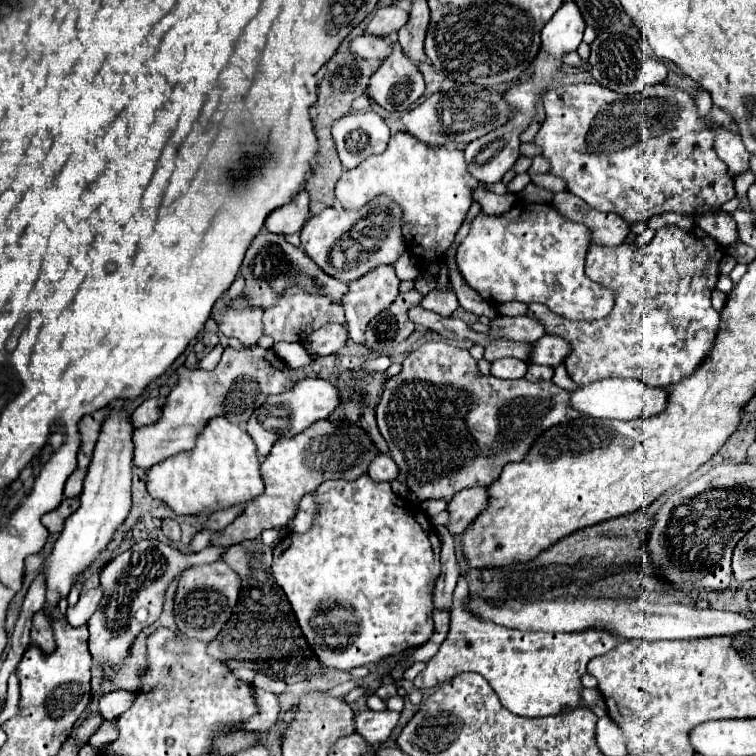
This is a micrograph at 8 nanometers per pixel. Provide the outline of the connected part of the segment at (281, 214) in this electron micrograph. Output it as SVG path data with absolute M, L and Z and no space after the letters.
M300 191L288 205L282 205L280 209L268 215L268 221L264 221L264 229L280 235L298 233L310 215L308 203L310 203L308 193Z

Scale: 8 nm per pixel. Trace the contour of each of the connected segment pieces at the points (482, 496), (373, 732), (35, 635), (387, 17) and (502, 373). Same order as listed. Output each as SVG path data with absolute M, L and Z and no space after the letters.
M472 487L456 493L452 501L448 503L446 511L450 513L448 529L452 535L460 535L476 517L486 509L488 503L488 493L484 487Z
M362 711L354 715L356 733L362 737L390 737L392 729L398 723L400 713L396 711Z
M44 611L36 613L34 621L32 621L32 633L30 633L30 639L34 645L38 645L44 653L52 653L56 643L54 643L54 637L52 637L52 627L50 627L50 621L46 617Z
M388 5L388 7L376 9L372 21L368 23L366 33L386 37L392 31L398 31L404 25L404 21L408 21L408 13L398 5Z
M498 359L492 363L492 375L498 379L520 379L526 375L526 361L520 359Z

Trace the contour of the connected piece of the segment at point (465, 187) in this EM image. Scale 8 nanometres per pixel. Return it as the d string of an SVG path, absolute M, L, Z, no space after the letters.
M396 133L380 155L368 157L356 169L346 171L336 183L336 199L346 209L360 209L364 203L384 193L404 211L402 233L408 251L420 263L438 263L452 245L466 213L472 205L472 191L478 181L466 171L464 153L456 147L428 147L410 133Z

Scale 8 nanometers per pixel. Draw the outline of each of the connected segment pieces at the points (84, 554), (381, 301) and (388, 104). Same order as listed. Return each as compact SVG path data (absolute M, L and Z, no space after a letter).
M112 409L104 419L88 475L84 479L84 491L80 495L80 507L66 521L64 531L54 543L52 553L44 563L46 573L46 605L56 607L62 597L68 595L78 577L98 557L98 553L110 543L114 531L124 523L132 507L132 433L130 413L126 409Z
M380 265L348 285L342 305L348 319L348 337L354 343L364 341L368 323L398 297L398 285L400 279L392 265Z
M396 43L390 57L384 59L382 67L370 77L364 93L386 111L402 113L424 93L424 79Z

